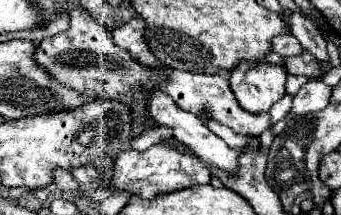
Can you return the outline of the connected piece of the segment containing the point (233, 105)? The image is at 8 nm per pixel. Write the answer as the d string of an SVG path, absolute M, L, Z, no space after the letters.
M167 69L165 75L171 77L171 83L169 83L169 87L165 87L165 91L169 91L169 95L173 95L173 99L177 99L177 103L181 103L181 107L185 107L185 111L195 113L197 107L209 107L209 111L213 111L215 121L231 127L235 133L245 133L245 135L259 137L267 127L271 127L269 113L253 115L253 113L247 113L245 109L241 109L235 95L229 89L229 81L219 75L197 75L197 73L189 73L189 71L177 71L177 69Z

